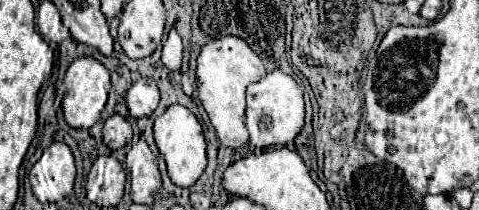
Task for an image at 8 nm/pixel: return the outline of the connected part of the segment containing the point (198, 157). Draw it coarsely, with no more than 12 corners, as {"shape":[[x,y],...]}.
{"shape":[[184,105],[154,121],[154,141],[178,187],[206,167],[202,125]]}

